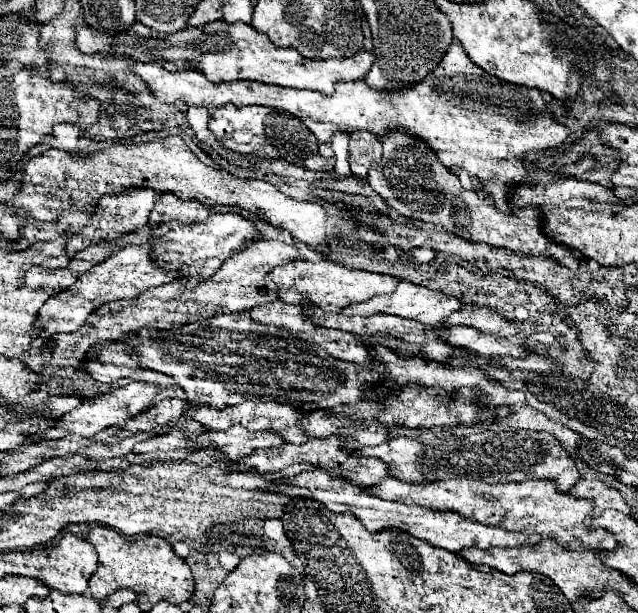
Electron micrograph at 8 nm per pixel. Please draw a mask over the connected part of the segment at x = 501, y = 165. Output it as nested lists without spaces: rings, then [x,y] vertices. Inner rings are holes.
[[[450,44],[438,68],[430,72],[430,78],[398,94],[372,90],[366,82],[342,82],[332,96],[254,80],[216,84],[196,68],[170,72],[158,62],[132,62],[130,70],[150,86],[150,92],[160,102],[186,102],[190,106],[204,104],[216,108],[228,102],[236,106],[270,106],[298,116],[320,142],[330,142],[334,130],[370,130],[374,134],[384,134],[394,128],[410,130],[410,134],[424,138],[430,148],[438,152],[442,164],[452,172],[466,170],[470,176],[476,176],[484,184],[484,190],[494,200],[496,208],[502,210],[508,210],[510,206],[508,194],[530,176],[522,160],[524,154],[562,146],[568,138],[568,128],[556,122],[550,114],[550,104],[546,104],[538,88],[522,88],[498,80],[476,66],[460,44]]]

